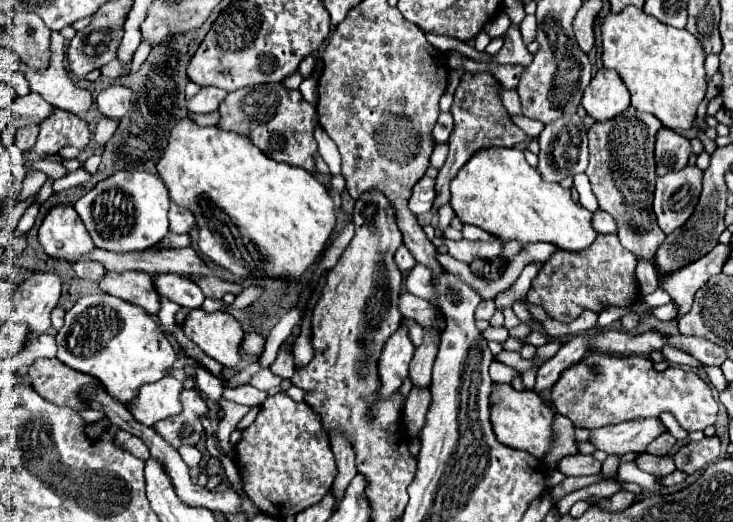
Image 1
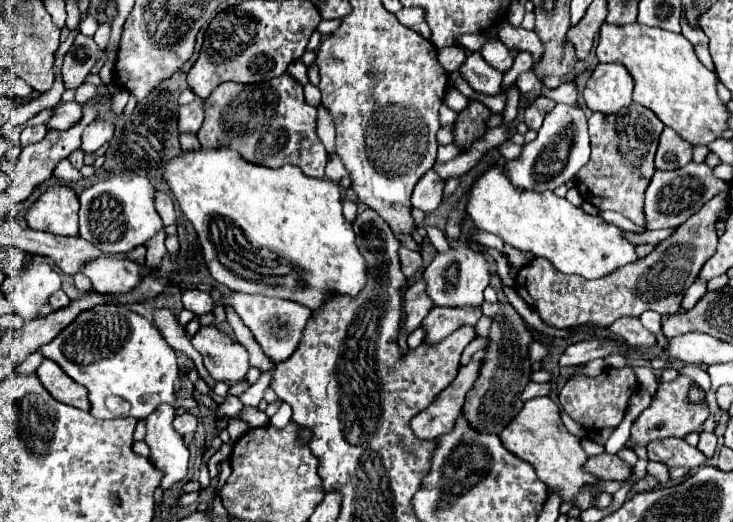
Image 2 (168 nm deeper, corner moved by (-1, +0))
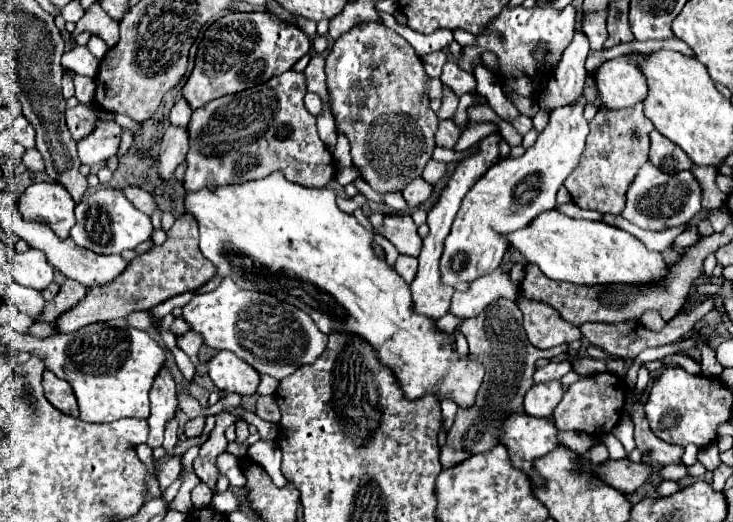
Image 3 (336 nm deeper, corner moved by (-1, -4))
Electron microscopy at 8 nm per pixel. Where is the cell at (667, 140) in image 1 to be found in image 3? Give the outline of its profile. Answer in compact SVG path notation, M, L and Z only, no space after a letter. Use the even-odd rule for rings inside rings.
M652 130L650 134L650 162L662 170L662 172L678 172L678 170L690 170L692 160L686 156L684 150L680 150L676 144L672 144L668 138L664 138L658 130Z

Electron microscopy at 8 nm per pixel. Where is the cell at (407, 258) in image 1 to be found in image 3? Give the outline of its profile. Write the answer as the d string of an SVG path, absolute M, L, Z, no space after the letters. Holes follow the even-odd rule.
M398 256L398 260L396 260L396 264L394 264L394 268L396 268L396 272L410 284L412 280L414 280L414 276L416 276L416 270L418 270L418 260L414 258L414 256Z

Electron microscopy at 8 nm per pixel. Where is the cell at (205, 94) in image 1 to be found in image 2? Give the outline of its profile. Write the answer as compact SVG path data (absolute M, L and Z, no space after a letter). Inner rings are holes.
M196 98L194 102L180 106L178 108L178 132L198 132L204 120L204 112L202 112L202 100Z

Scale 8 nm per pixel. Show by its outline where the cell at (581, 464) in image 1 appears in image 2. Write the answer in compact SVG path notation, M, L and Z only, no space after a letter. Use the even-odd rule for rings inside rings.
M608 452L588 458L586 470L590 470L594 476L598 476L598 480L626 482L632 476L632 466L626 464L622 458L618 458L616 454L608 454Z

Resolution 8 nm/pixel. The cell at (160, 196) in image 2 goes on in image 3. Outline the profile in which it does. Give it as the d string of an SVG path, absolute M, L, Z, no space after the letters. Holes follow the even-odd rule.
M130 186L130 188L124 188L124 194L126 198L144 214L152 216L156 210L158 210L158 202L154 198L154 194L150 194L148 190L144 188L138 188L138 186Z

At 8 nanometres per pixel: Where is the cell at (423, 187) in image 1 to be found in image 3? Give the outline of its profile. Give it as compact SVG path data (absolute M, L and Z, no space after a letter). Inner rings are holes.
M418 178L418 180L414 180L412 184L408 184L408 186L404 188L402 196L404 196L404 200L408 202L410 210L414 210L414 208L418 208L420 204L428 202L430 196L432 196L432 192L434 192L434 186L428 184L426 180Z

